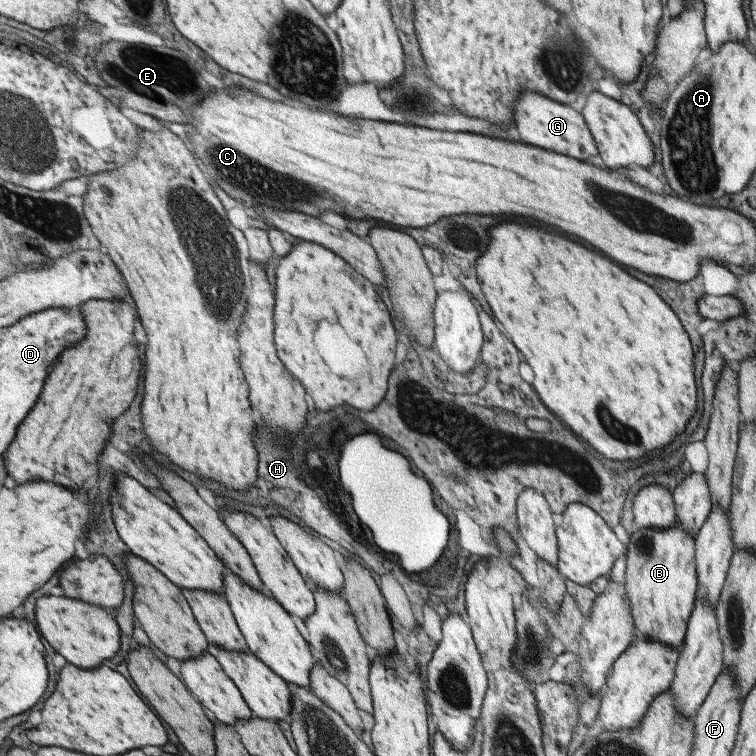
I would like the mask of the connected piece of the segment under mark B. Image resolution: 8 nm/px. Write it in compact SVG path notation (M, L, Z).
M678 524L665 529L638 528L629 536L625 548L625 579L621 583L626 588L635 633L643 633L647 640L659 644L680 648L697 598L694 536L681 530Z

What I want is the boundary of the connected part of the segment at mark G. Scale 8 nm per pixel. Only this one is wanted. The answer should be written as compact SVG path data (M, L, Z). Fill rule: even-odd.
M523 92L525 96L519 96L519 116L515 116L515 128L523 142L535 144L539 148L547 148L551 152L559 152L563 156L573 156L577 160L585 160L593 154L597 154L593 138L589 136L589 130L582 113L574 106L561 104L549 100L541 93Z

